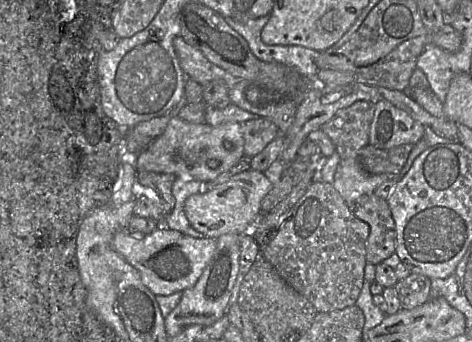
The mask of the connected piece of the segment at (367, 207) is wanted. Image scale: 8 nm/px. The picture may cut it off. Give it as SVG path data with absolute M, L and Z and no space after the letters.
M374 193L347 202L355 217L369 226L366 261L375 266L383 263L396 249L396 226L387 200Z

